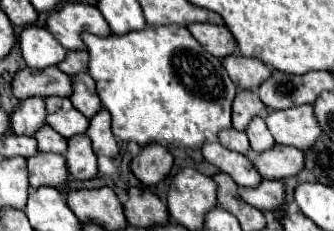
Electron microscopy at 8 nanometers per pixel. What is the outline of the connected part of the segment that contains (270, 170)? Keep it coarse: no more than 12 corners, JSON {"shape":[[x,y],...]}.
{"shape":[[276,145],[246,157],[264,179],[284,181],[304,171],[304,153]]}

